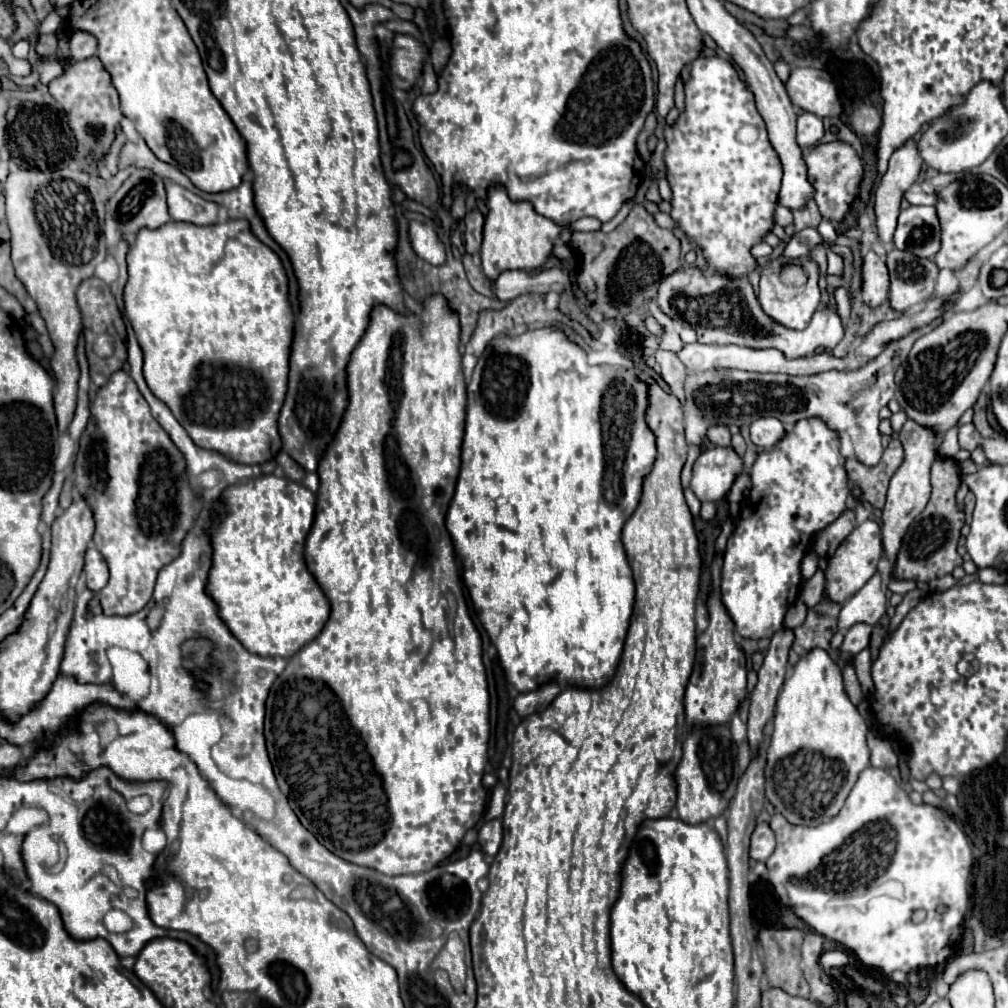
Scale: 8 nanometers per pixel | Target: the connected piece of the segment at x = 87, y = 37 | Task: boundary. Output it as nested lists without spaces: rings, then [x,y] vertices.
[[[74,32],[70,38],[70,56],[74,62],[92,58],[96,54],[96,38],[86,32]]]

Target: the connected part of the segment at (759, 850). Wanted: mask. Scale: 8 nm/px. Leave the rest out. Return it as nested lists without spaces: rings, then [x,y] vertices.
[[[760,822],[752,834],[752,842],[750,842],[750,858],[752,860],[760,860],[766,862],[768,856],[774,852],[776,848],[776,838],[774,832],[770,830],[768,822]]]

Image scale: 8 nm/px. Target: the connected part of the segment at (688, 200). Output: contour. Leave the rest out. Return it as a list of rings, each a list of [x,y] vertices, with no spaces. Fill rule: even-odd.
[[[720,56],[698,58],[692,62],[690,78],[684,82],[686,110],[676,126],[666,126],[666,168],[672,188],[670,216],[680,224],[680,230],[704,252],[708,266],[728,276],[746,276],[756,260],[750,256],[750,246],[762,242],[762,236],[774,226],[774,208],[782,180],[782,164],[776,150],[770,146],[766,126],[756,110],[754,94],[740,78],[736,68]]]

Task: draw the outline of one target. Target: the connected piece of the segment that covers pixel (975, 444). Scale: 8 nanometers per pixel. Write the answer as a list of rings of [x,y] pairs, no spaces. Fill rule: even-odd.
[[[964,424],[958,428],[958,442],[960,442],[960,448],[974,452],[976,448],[980,448],[982,436],[978,434],[978,430],[972,424]]]

